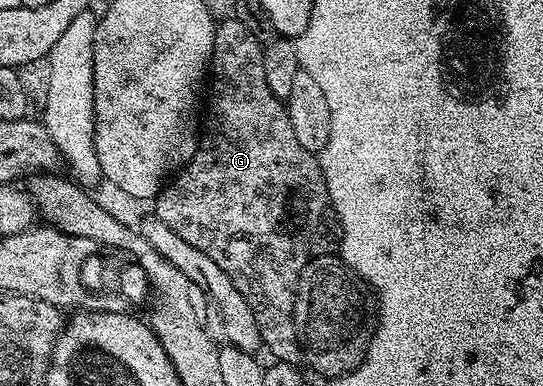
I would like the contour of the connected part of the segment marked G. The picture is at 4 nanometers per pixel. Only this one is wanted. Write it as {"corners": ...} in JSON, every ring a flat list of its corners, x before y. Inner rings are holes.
{"corners":[[231,17,221,20,215,26,214,51,210,54,208,68,208,95,210,91,214,100,210,103,210,116,207,119,205,116,204,119,205,131,198,140,198,152,163,186,153,200,152,206,154,206,153,214,160,221,164,221,164,225,168,225,168,229,172,229,172,233,176,233,181,239,188,241,188,245,196,245,196,249,200,249,200,253,212,257,212,261,216,261,216,265,220,265,220,269,224,269,224,273,228,273,232,285,236,285,236,289,240,289,240,294,244,296,244,301,248,301,248,309,252,309,252,317,256,317,256,325,260,329,262,338,262,347,265,350,270,350,277,362,298,365,304,359,304,352,294,324,294,294,298,292,298,274,302,272,308,260,316,258,317,255,332,255,339,250,340,220,334,208,333,198,328,193,326,173,319,156,315,152,304,149,304,145,300,145,300,141,296,141,296,133,292,133,292,121,290,114,286,111,285,102,276,98,272,89,268,89,268,77,264,77,264,65,262,64,263,50,264,43,256,39,255,34,244,25,243,21]]}

